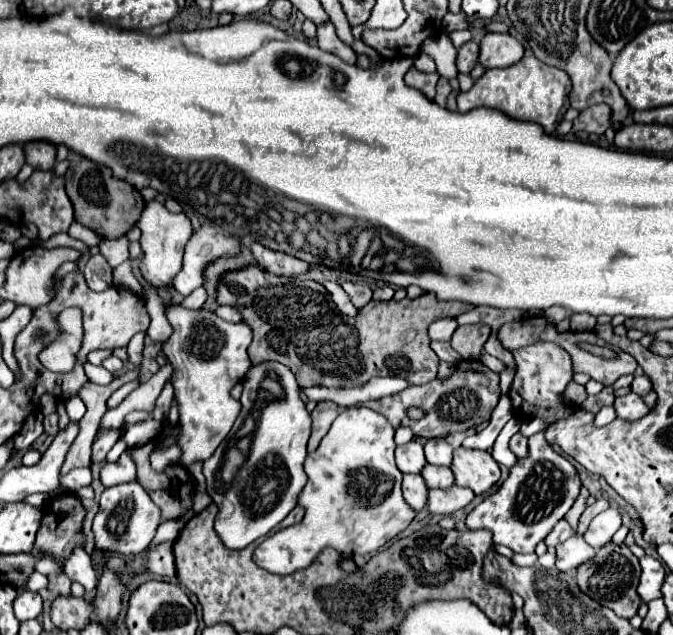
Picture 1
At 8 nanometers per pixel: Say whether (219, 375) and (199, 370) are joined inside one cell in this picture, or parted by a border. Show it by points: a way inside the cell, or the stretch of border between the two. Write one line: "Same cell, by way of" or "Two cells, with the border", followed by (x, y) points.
Same cell, by way of (209, 372)

